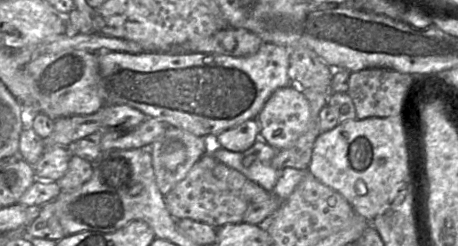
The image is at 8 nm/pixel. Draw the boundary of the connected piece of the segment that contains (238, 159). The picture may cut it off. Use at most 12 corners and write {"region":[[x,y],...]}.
{"region":[[209,139],[207,154],[273,192],[282,170],[261,139],[244,152]]}

